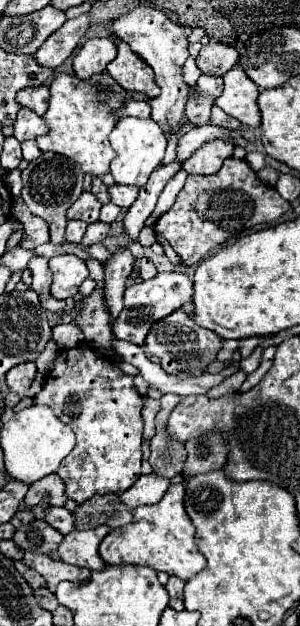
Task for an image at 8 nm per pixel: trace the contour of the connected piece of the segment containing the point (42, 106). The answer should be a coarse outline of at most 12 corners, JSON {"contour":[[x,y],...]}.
{"contour":[[47,86],[25,88],[17,94],[23,108],[43,116],[49,104]]}

